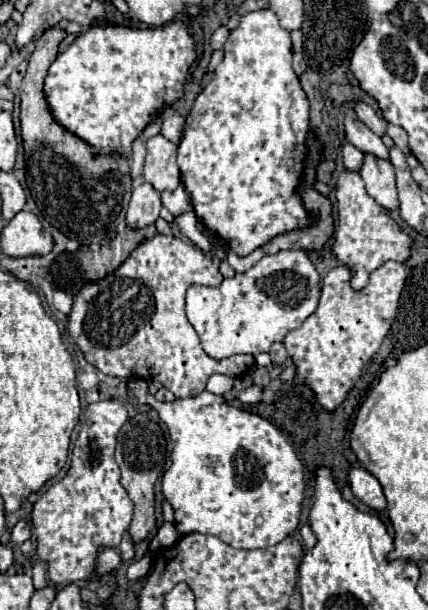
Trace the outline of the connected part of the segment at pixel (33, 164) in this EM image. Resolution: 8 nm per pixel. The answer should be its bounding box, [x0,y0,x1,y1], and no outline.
[21,28,131,248]

